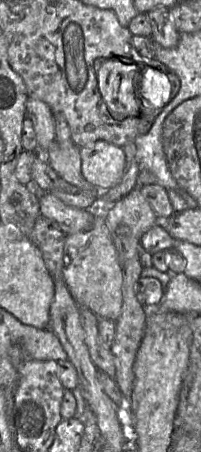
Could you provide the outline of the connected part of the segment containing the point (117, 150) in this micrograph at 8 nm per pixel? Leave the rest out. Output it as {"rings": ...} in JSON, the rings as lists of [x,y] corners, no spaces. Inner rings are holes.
{"rings":[[[106,141],[79,148],[81,173],[98,190],[117,185],[126,167],[125,149]]]}

